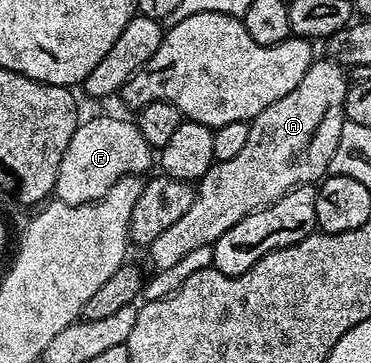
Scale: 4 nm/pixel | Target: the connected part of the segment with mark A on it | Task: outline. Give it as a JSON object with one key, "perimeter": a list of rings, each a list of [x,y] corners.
{"perimeter":[[[315,58],[301,82],[283,98],[273,102],[273,106],[265,106],[261,114],[250,121],[249,139],[244,148],[235,157],[228,160],[216,160],[198,181],[193,206],[189,206],[186,214],[181,214],[178,222],[173,222],[165,234],[153,238],[146,249],[155,272],[169,270],[169,266],[181,262],[185,254],[198,250],[206,244],[214,245],[229,226],[237,226],[241,218],[253,214],[262,208],[268,208],[301,184],[315,184],[328,175],[329,158],[333,158],[333,150],[337,150],[337,141],[341,139],[341,126],[345,119],[343,107],[349,87],[349,76],[343,65],[328,58]]]}

